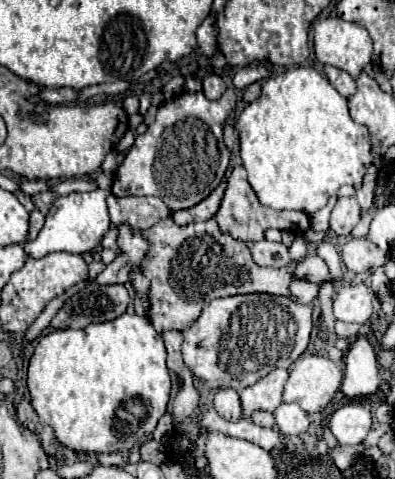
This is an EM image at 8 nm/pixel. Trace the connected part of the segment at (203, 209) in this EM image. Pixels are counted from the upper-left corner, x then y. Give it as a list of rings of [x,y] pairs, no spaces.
[[[221,182],[213,194],[209,194],[209,198],[201,200],[197,206],[191,206],[191,208],[185,208],[185,210],[179,210],[173,218],[177,224],[189,224],[189,222],[195,222],[195,220],[209,220],[217,214],[219,210],[219,204],[221,204],[221,198],[223,198],[223,192],[225,192],[225,182]]]

